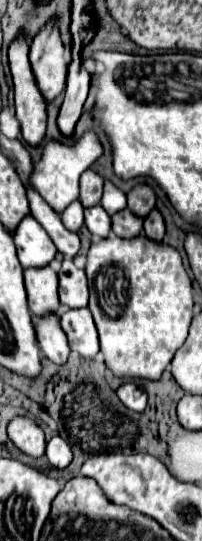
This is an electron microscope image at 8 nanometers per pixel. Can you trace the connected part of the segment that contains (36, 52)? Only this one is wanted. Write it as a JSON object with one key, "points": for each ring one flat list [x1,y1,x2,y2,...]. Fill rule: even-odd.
{"points":[[54,20,46,22,32,40,30,62,36,74,36,82,48,102,58,98,66,86,68,66,64,60,64,52,66,48,60,38,58,24]]}

